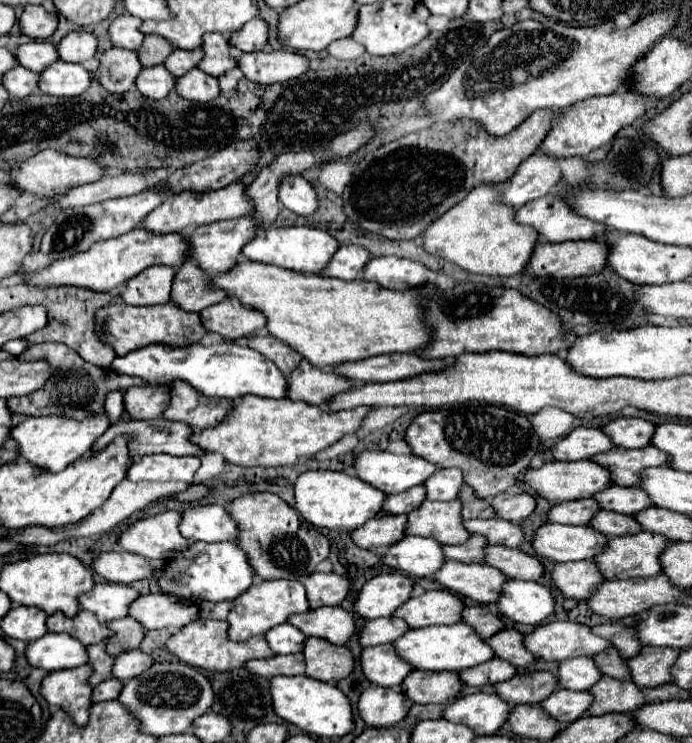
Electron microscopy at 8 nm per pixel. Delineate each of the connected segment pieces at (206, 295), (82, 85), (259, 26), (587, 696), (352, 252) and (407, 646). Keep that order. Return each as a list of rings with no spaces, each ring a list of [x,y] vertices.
[[[187,261],[181,267],[175,267],[175,281],[171,299],[185,311],[203,311],[209,305],[221,303],[227,299],[227,291],[213,285],[211,275],[199,269],[195,263]]]
[[[55,61],[39,75],[39,89],[45,95],[75,97],[89,89],[89,71],[77,63]]]
[[[259,17],[247,21],[239,31],[229,33],[229,43],[239,51],[261,51],[267,43],[267,23]]]
[[[553,691],[541,705],[541,709],[545,713],[551,713],[553,719],[557,719],[561,725],[567,725],[575,719],[579,719],[581,715],[587,713],[589,705],[591,705],[593,697],[591,693],[583,691],[583,693],[575,693],[575,691]]]
[[[341,245],[333,261],[327,265],[323,275],[331,275],[343,281],[361,279],[363,267],[373,259],[373,255],[361,245]]]
[[[465,623],[409,629],[393,645],[395,645],[395,653],[403,661],[407,661],[413,669],[424,671],[455,671],[457,673],[467,667],[475,667],[483,661],[489,661],[493,657],[491,647],[487,647],[485,641],[479,639],[477,633]]]

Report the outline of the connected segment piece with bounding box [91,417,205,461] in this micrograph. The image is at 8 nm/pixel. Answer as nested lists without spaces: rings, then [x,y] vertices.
[[[149,419],[149,421],[117,421],[111,425],[111,429],[107,429],[107,433],[103,433],[103,437],[99,437],[99,441],[95,441],[93,451],[103,449],[107,443],[111,443],[117,435],[127,435],[131,439],[131,455],[137,461],[137,457],[143,455],[151,455],[151,453],[169,453],[169,455],[195,455],[195,457],[203,457],[205,449],[201,449],[199,445],[195,445],[191,441],[193,437],[193,429],[187,423],[175,423],[175,421],[167,421],[167,419]]]

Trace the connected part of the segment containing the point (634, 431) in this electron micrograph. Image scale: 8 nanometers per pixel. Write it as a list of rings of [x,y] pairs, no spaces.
[[[617,417],[609,423],[605,423],[603,433],[613,441],[615,447],[623,449],[639,449],[649,445],[651,433],[655,431],[655,425],[645,421],[645,419],[627,419],[627,417]]]

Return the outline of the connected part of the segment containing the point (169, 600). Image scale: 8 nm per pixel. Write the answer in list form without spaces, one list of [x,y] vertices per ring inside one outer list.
[[[163,593],[141,595],[129,605],[129,617],[133,617],[147,629],[179,629],[191,623],[195,615],[195,605],[187,605],[187,601],[175,601],[173,597],[167,597]]]

